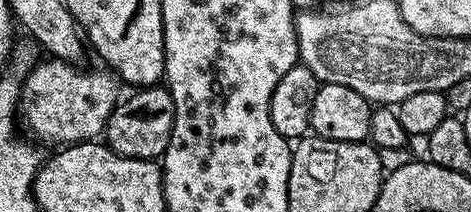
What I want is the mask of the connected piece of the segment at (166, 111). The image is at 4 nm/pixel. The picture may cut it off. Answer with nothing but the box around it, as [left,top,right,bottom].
[104,84,174,161]

